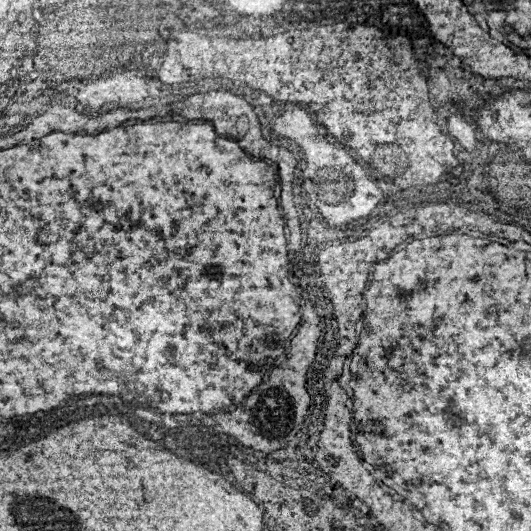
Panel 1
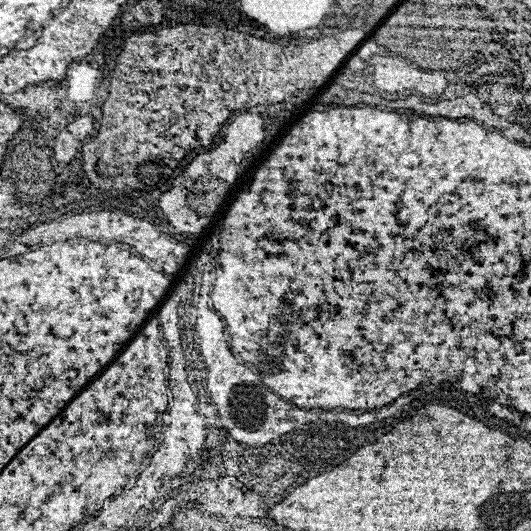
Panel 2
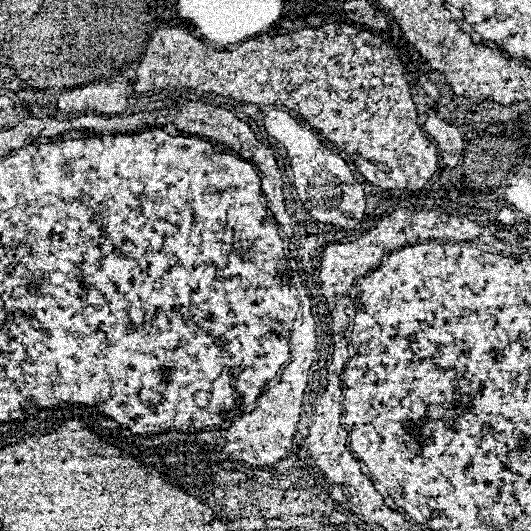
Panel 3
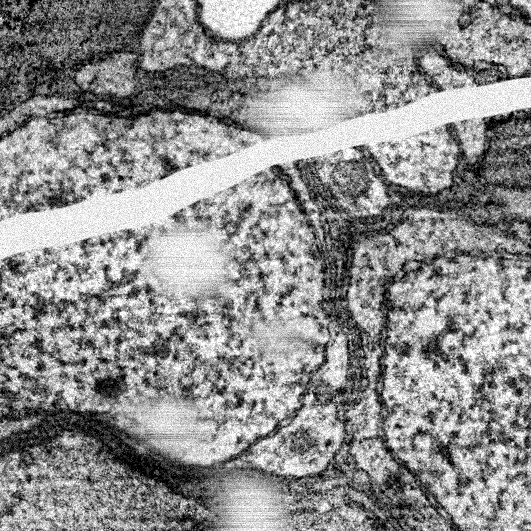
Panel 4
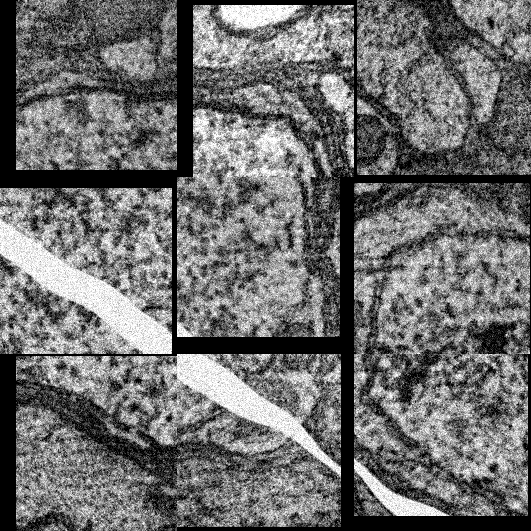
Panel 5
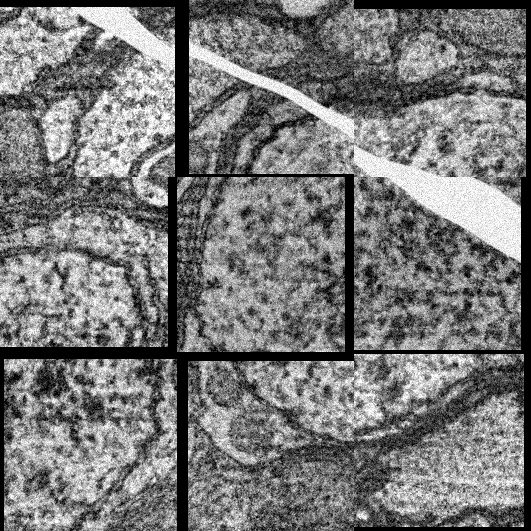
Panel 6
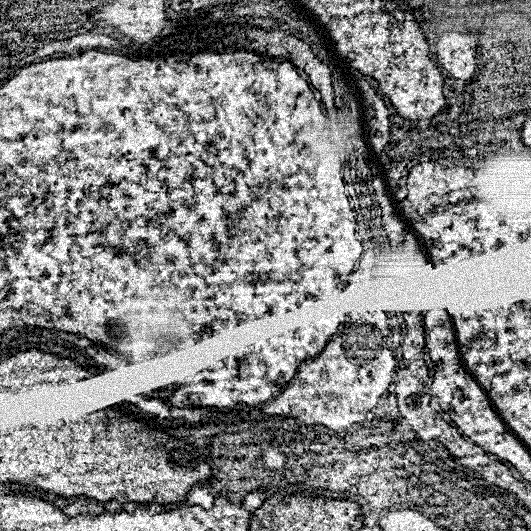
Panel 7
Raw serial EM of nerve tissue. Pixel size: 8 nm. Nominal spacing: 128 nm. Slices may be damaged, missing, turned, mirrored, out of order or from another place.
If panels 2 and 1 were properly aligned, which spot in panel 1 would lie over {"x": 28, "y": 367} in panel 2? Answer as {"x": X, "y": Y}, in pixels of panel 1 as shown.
{"x": 508, "y": 361}

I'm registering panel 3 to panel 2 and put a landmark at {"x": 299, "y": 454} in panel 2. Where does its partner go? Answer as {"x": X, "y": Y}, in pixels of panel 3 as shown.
{"x": 216, "y": 473}

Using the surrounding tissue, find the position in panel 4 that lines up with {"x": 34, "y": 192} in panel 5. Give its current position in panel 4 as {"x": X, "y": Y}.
{"x": 34, "y": 198}

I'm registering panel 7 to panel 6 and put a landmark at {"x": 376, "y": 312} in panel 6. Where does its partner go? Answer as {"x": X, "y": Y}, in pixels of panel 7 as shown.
{"x": 171, "y": 265}

